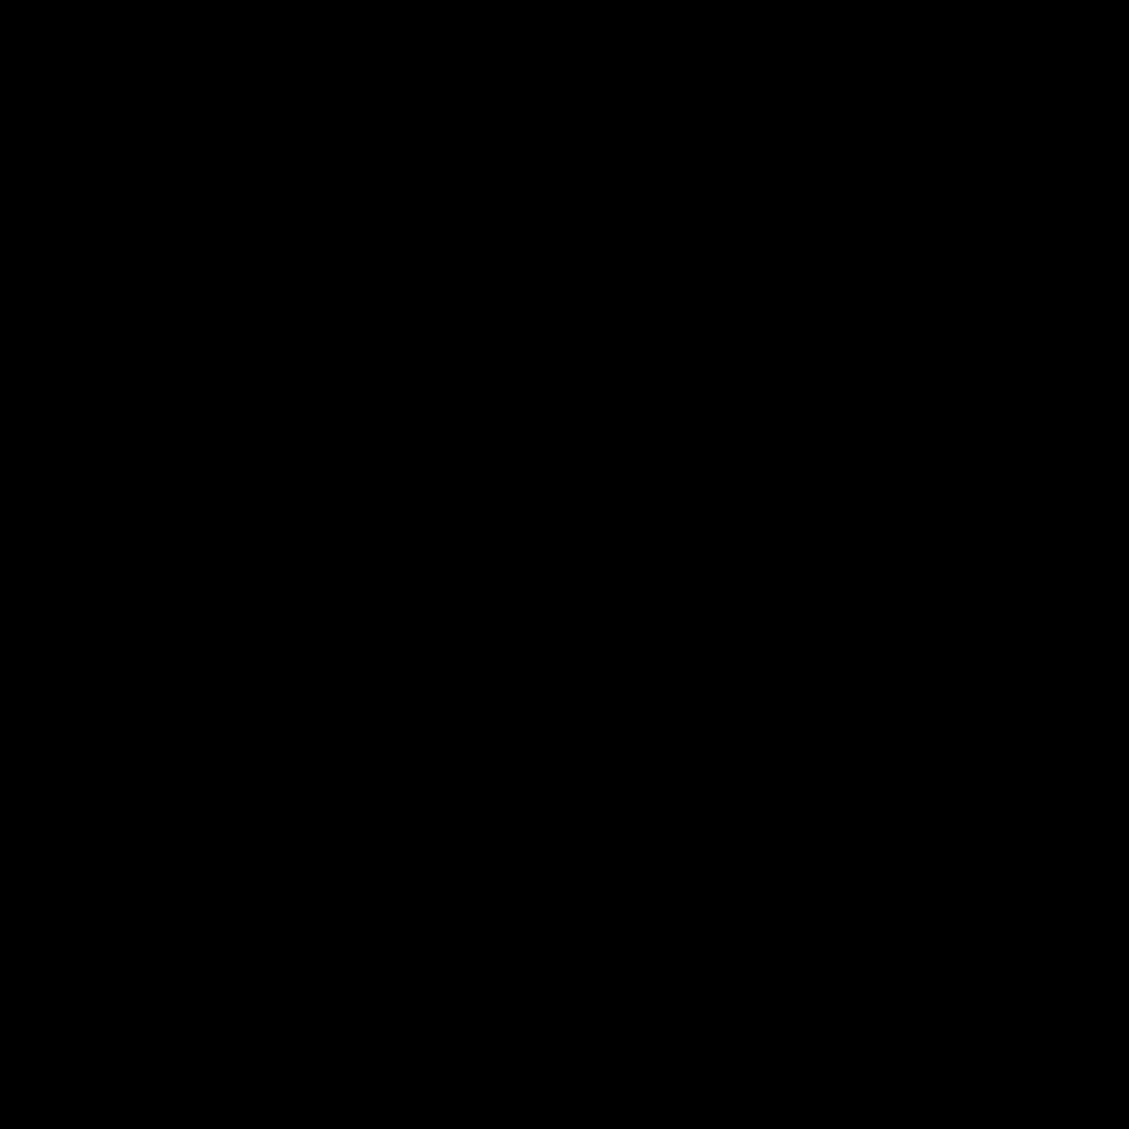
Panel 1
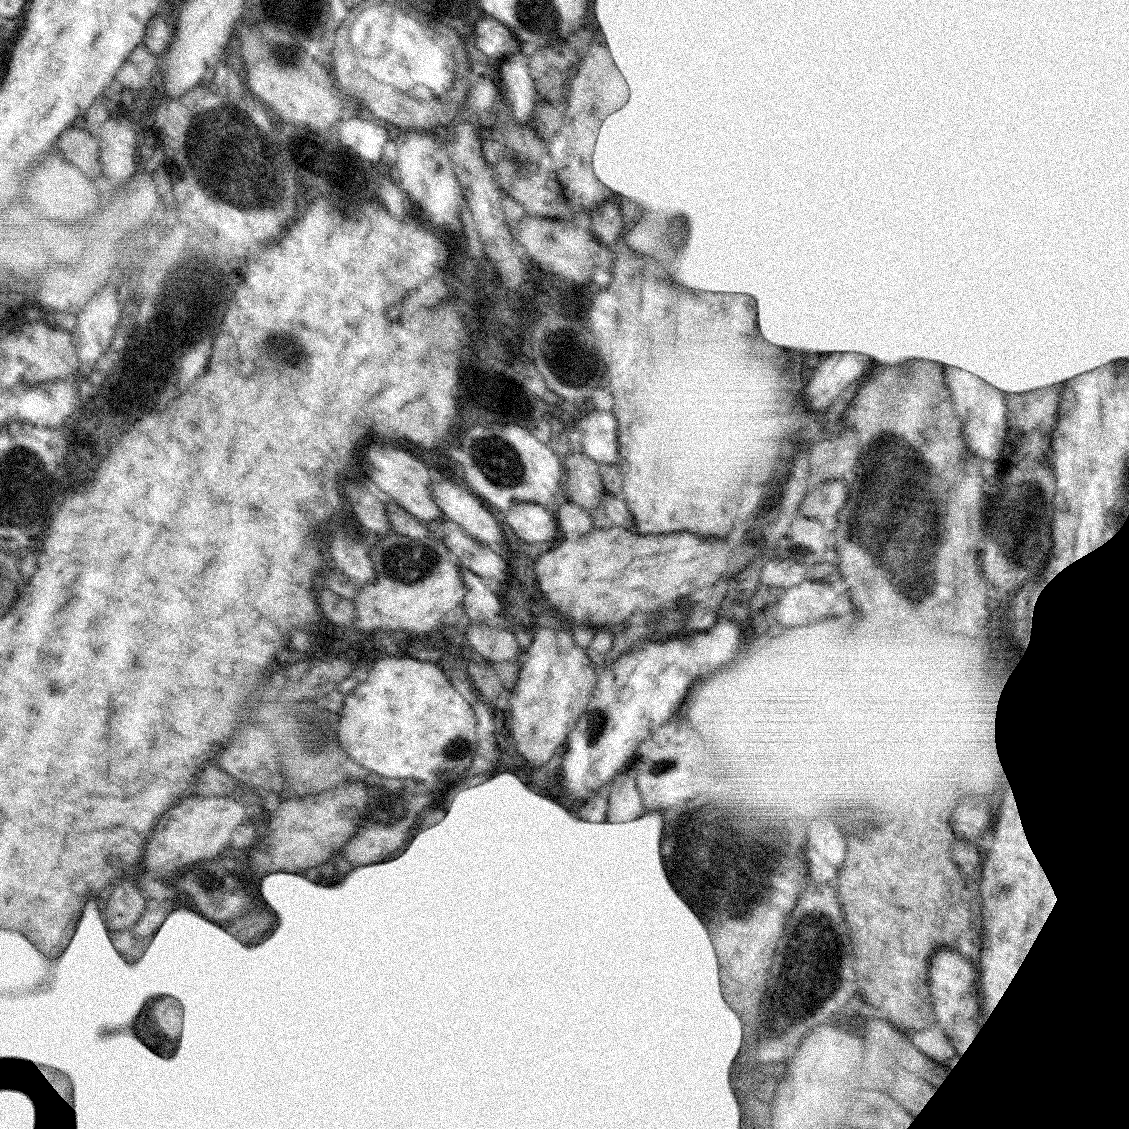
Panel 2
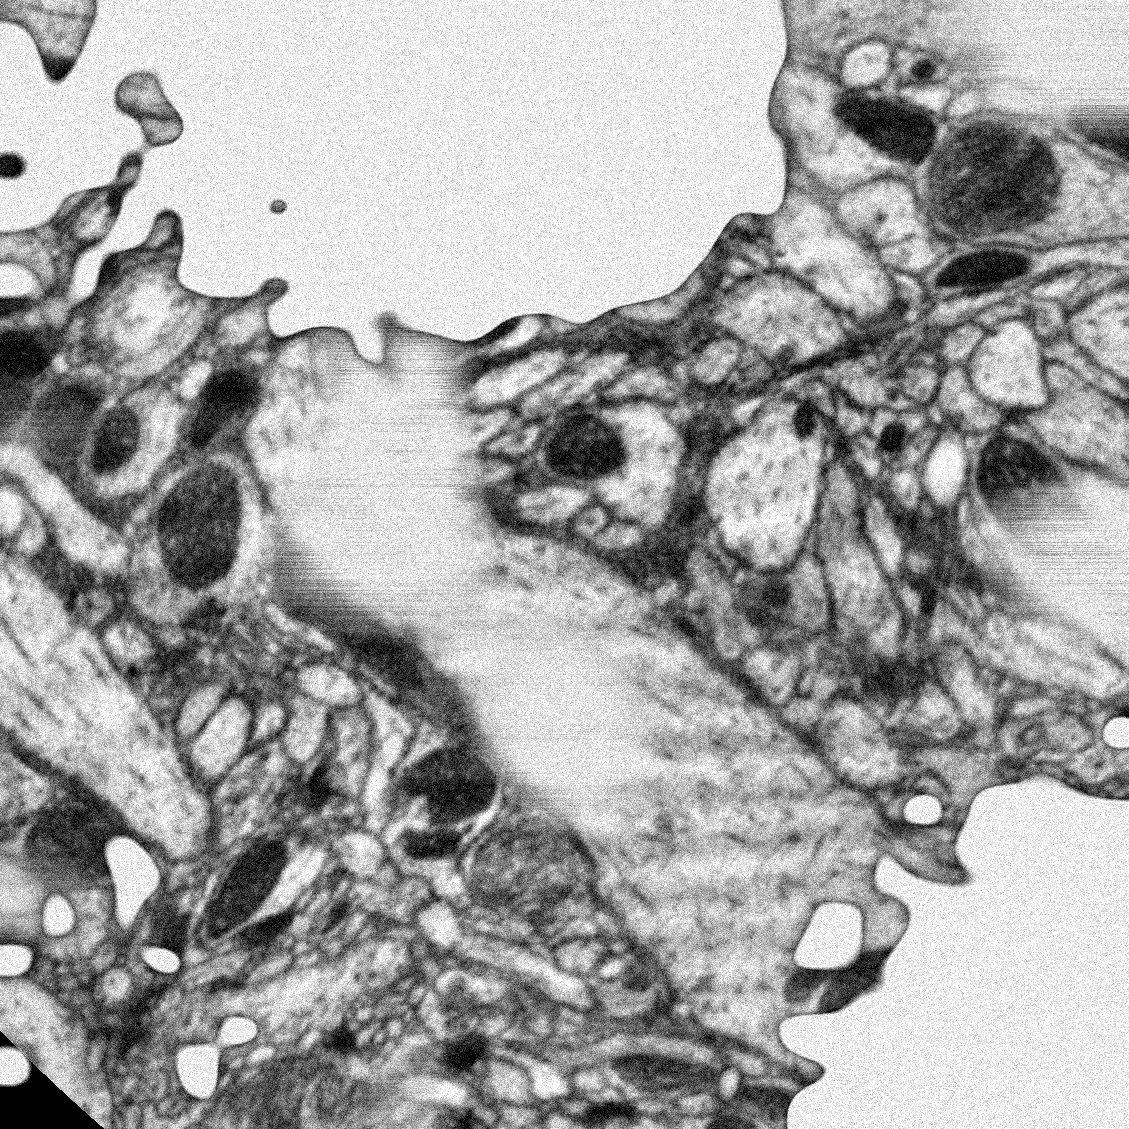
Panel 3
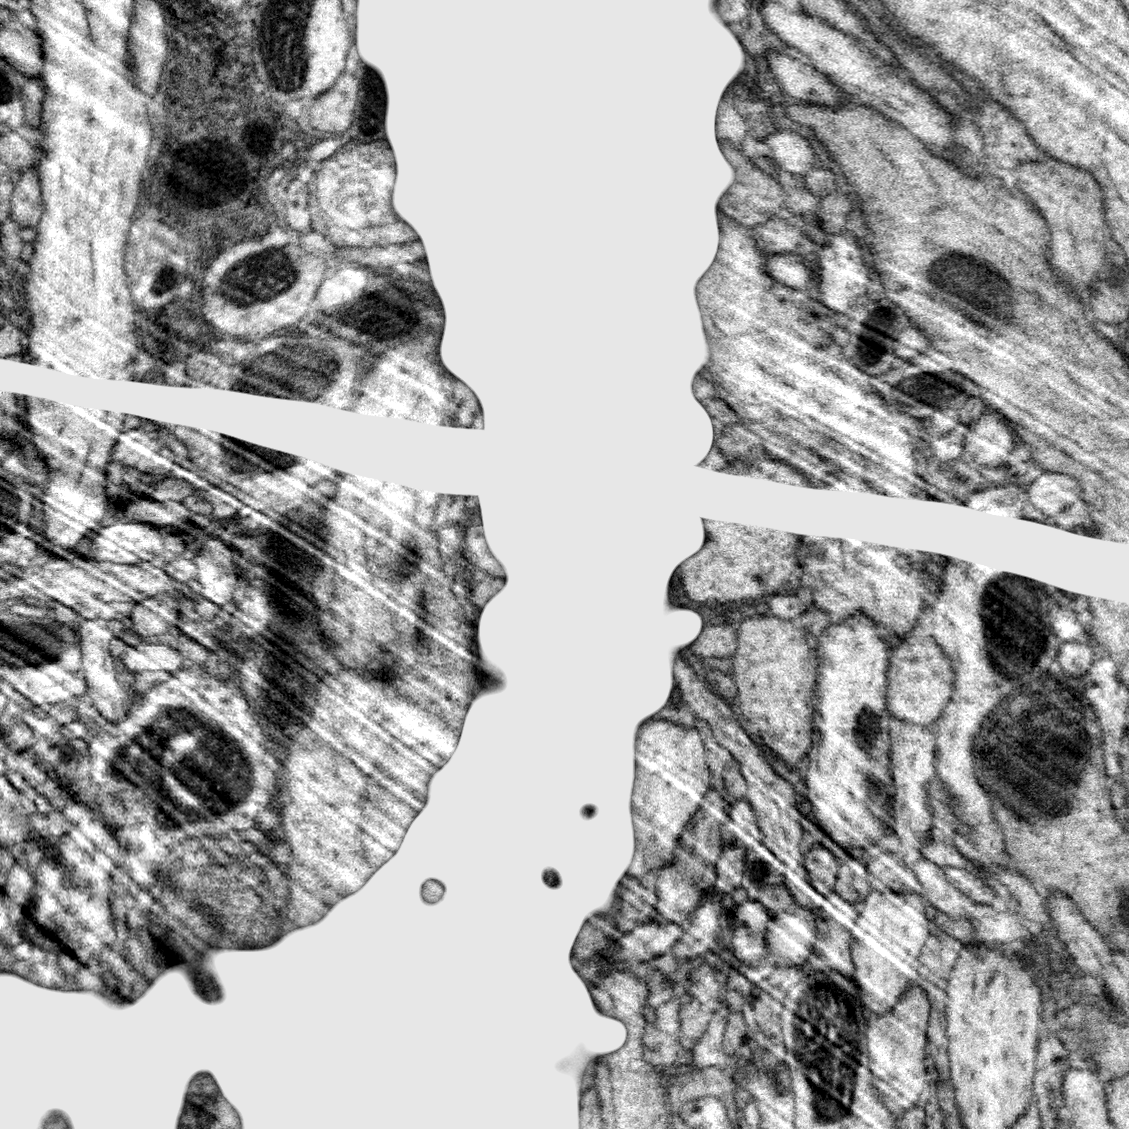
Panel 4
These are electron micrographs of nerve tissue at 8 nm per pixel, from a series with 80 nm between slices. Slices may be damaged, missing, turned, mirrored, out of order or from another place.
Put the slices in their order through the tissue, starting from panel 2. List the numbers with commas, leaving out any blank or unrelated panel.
2, 3, 4

